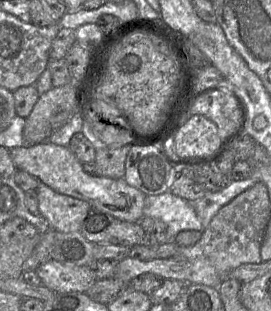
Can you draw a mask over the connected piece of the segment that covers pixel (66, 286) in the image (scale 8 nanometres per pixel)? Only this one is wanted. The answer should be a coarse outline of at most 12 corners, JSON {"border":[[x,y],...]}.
{"border":[[54,259],[36,273],[55,293],[86,293],[97,280],[88,266]]}

